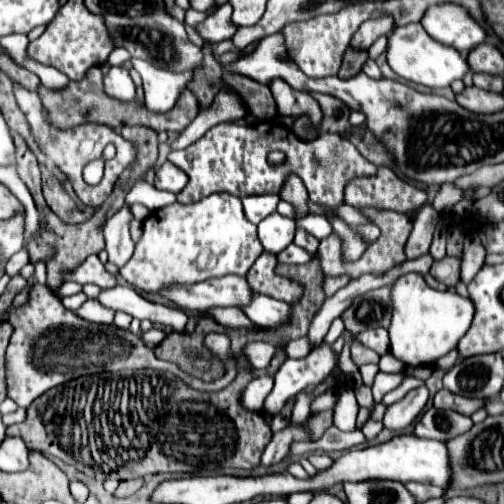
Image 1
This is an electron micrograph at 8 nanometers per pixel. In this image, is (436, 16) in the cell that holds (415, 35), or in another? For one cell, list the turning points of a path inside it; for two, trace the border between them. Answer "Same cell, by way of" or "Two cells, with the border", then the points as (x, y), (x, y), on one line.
Two cells, with the border (421, 22), (425, 31), (433, 39), (436, 39), (439, 43), (454, 47), (466, 58)

